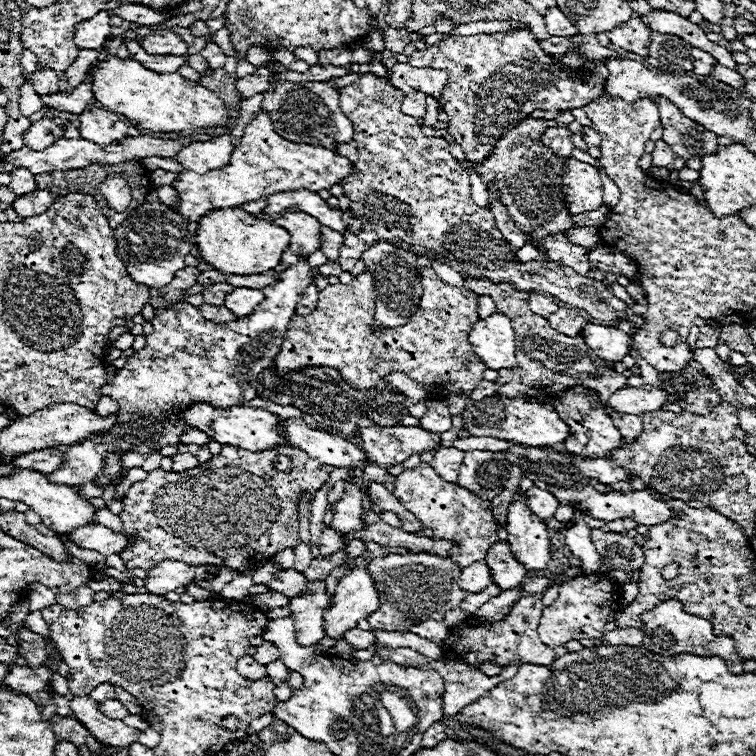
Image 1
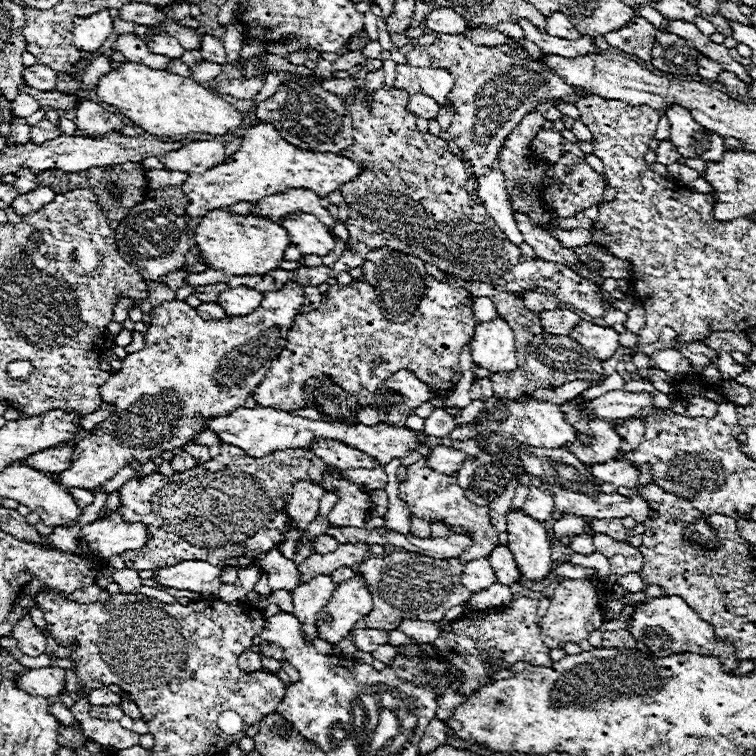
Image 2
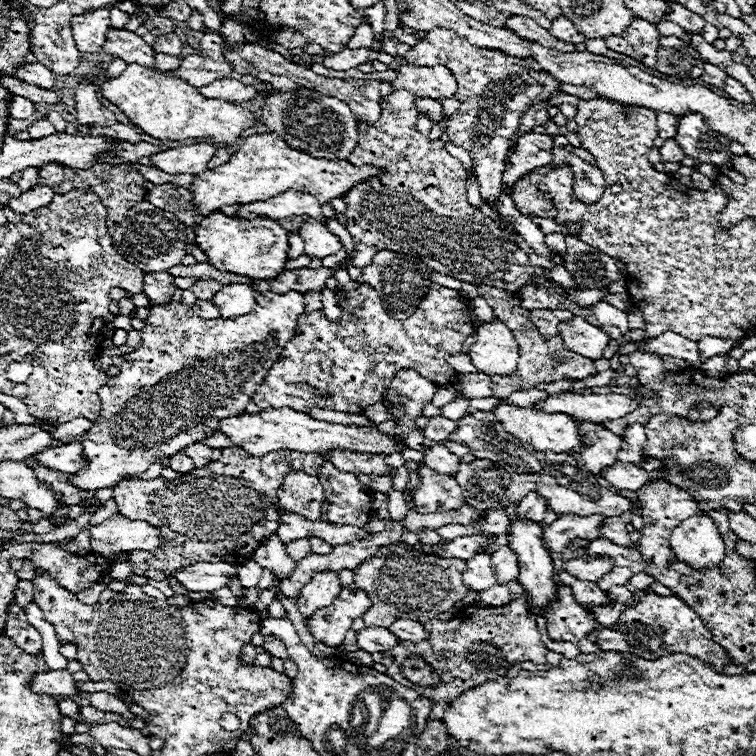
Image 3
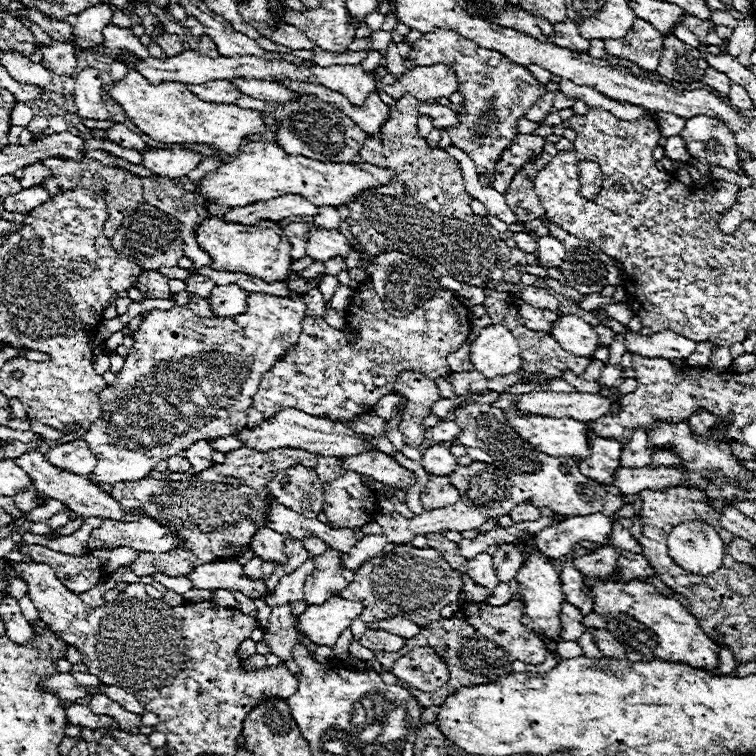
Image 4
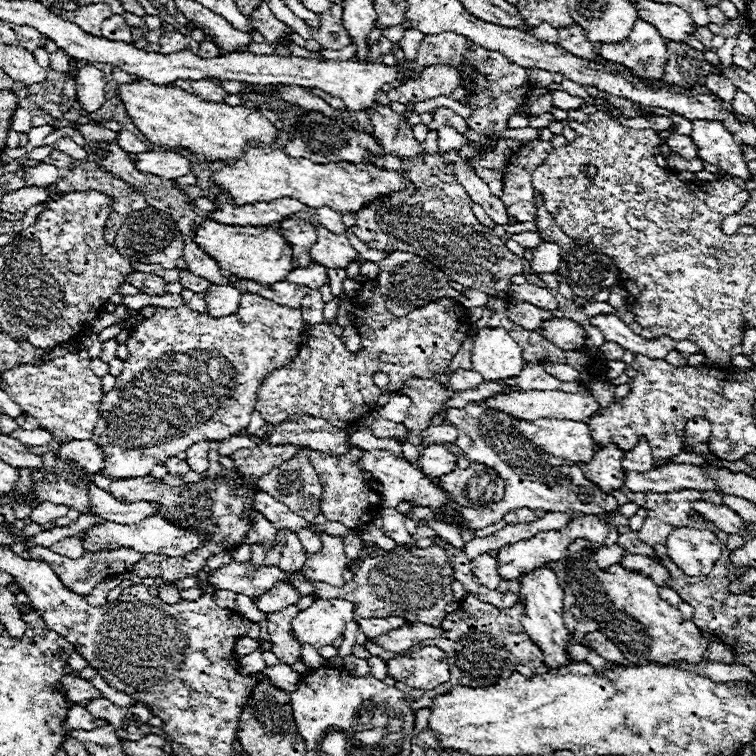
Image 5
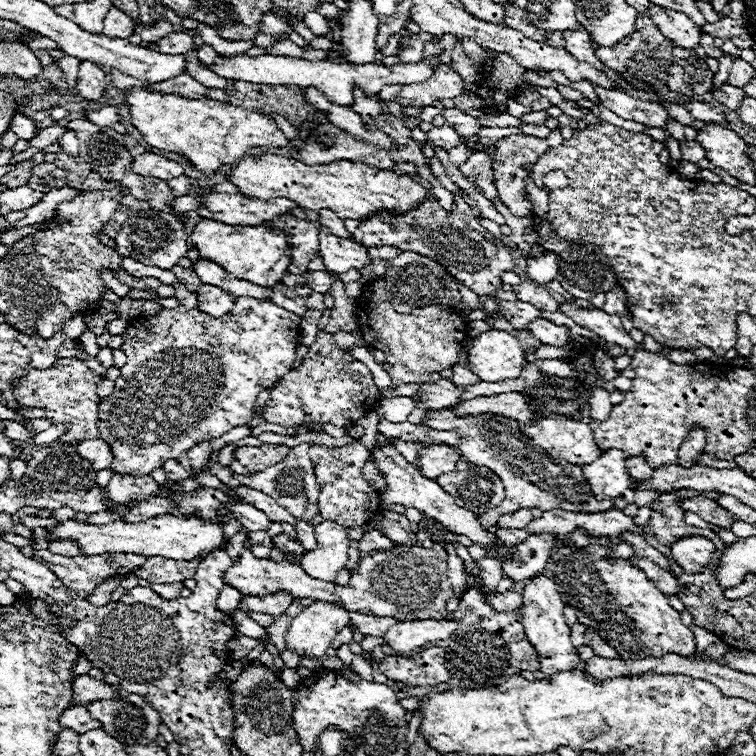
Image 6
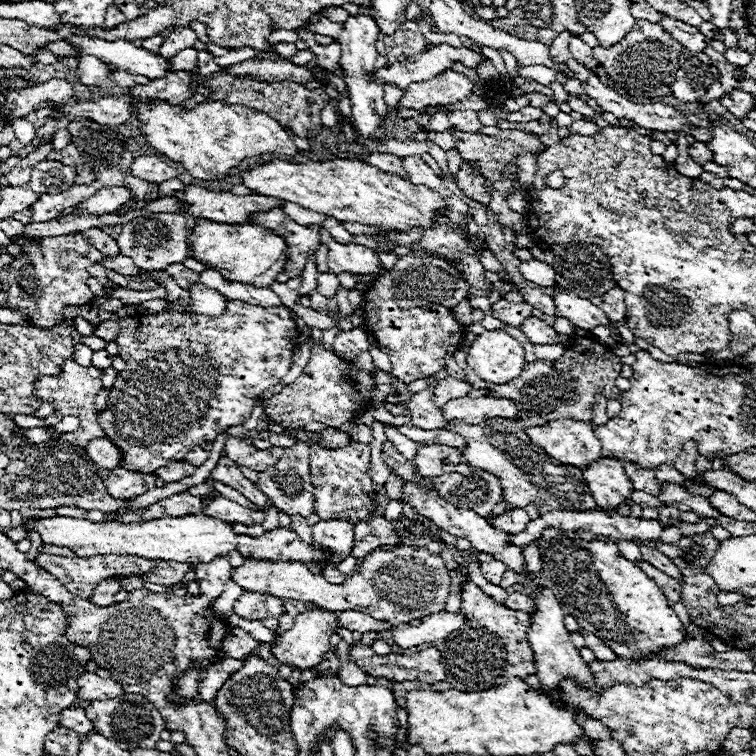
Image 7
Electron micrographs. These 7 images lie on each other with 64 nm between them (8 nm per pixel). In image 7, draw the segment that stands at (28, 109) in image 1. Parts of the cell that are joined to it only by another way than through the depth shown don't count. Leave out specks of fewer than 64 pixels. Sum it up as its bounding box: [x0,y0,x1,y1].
[12,118,34,146]

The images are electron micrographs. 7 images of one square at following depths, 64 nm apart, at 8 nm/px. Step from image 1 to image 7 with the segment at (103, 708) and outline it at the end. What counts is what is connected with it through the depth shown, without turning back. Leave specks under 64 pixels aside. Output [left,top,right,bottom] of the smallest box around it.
[60,706,92,736]

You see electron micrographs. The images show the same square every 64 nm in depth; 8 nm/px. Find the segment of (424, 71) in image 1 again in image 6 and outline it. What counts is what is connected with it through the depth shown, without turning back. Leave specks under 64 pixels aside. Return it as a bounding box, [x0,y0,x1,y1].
[396,64,464,106]

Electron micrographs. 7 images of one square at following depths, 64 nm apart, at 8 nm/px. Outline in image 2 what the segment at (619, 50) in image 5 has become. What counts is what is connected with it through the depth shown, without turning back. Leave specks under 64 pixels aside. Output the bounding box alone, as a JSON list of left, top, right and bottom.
[606,16,656,62]

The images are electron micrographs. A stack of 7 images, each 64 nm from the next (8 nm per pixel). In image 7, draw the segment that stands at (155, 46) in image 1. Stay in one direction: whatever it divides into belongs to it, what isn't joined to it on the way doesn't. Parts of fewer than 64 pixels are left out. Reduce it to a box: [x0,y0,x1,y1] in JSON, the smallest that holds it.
[160,28,198,58]

